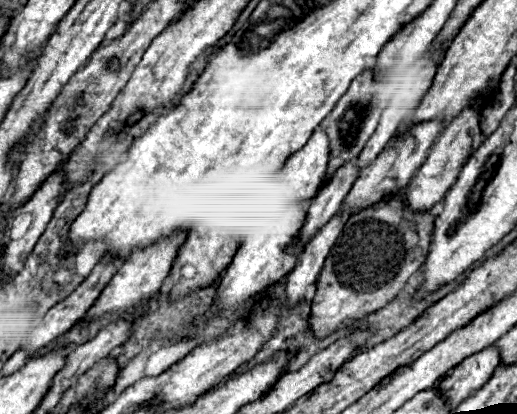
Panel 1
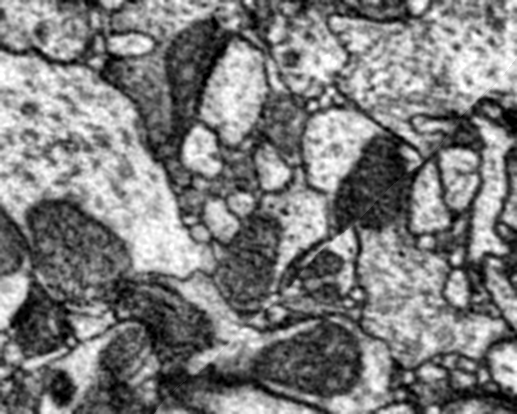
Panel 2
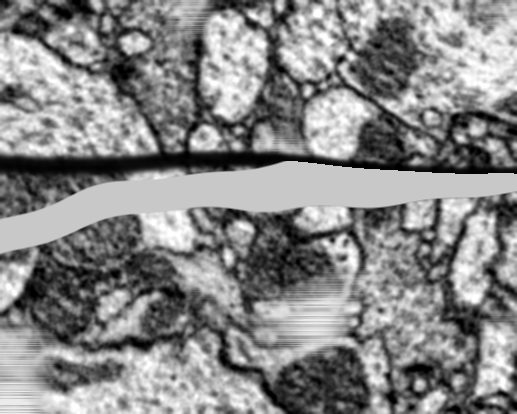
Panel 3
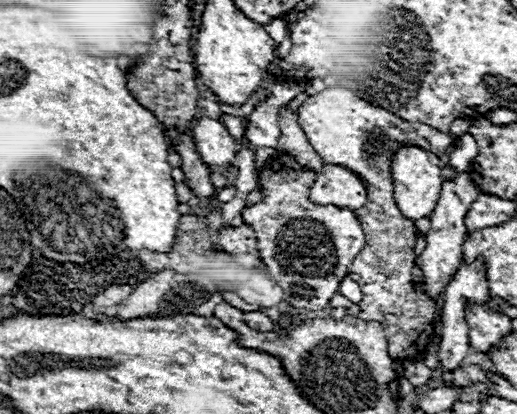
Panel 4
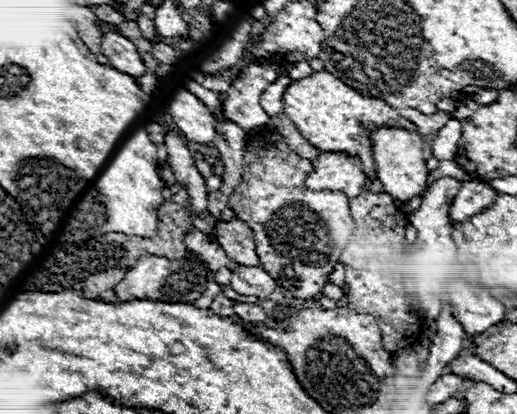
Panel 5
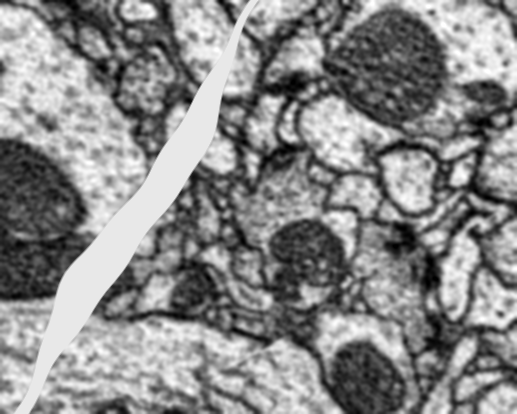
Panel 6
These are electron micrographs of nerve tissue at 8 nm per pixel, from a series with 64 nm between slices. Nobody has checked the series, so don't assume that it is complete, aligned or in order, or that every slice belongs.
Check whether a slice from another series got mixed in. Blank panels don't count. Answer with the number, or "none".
1

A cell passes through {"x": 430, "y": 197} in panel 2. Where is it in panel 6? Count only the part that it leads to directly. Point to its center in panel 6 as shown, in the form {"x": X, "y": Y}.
{"x": 409, "y": 175}

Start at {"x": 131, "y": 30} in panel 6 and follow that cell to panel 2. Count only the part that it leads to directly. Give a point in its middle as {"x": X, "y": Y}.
{"x": 133, "y": 44}

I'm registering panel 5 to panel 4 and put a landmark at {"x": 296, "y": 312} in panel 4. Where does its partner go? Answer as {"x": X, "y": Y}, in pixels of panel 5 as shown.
{"x": 289, "y": 305}

